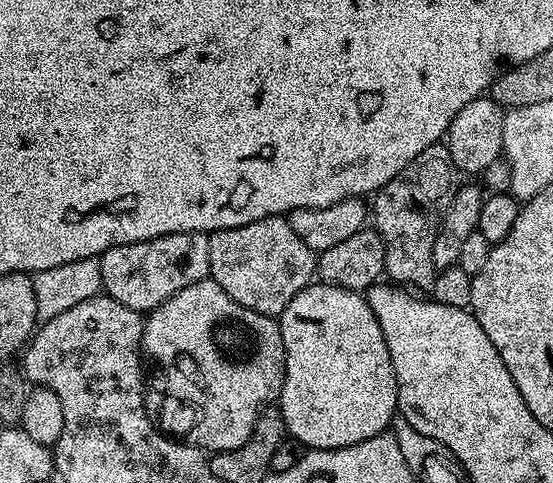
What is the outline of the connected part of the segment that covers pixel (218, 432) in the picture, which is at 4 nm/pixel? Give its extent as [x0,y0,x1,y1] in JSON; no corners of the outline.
[141,277,287,453]

